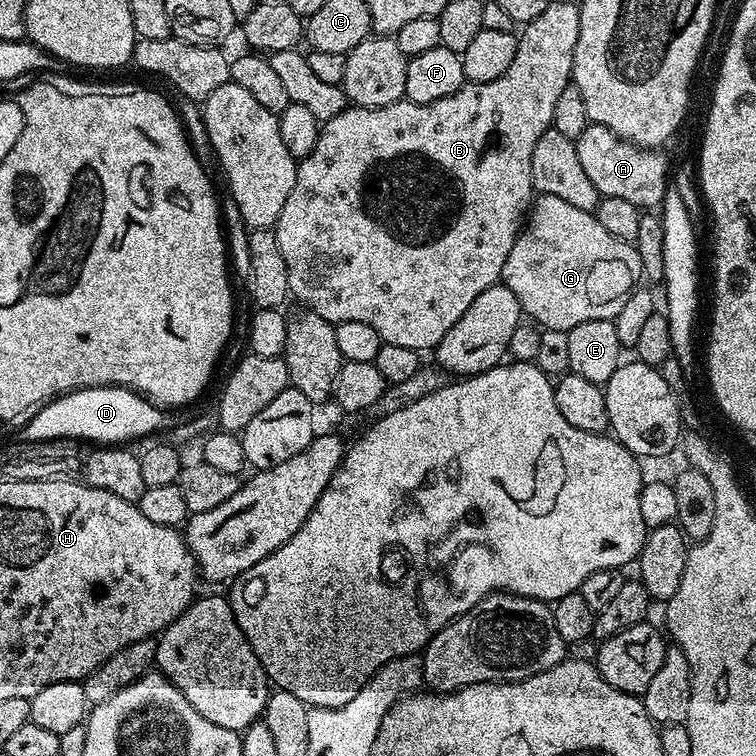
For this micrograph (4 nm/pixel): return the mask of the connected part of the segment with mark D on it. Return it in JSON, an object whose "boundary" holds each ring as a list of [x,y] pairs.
{"boundary":[[[109,386],[106,388],[85,388],[57,397],[40,408],[29,419],[19,439],[23,443],[42,440],[96,440],[98,444],[120,444],[130,438],[140,438],[158,431],[166,425],[168,418],[147,397],[131,389]]]}

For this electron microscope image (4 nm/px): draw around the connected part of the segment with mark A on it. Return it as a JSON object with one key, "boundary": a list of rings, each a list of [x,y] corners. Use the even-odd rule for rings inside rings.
{"boundary":[[[589,123],[586,131],[575,141],[582,170],[586,170],[601,197],[626,198],[626,202],[634,202],[634,206],[641,210],[661,207],[670,185],[670,168],[668,170],[668,160],[663,151],[631,144],[629,140],[615,136],[606,126],[593,123]]]}

